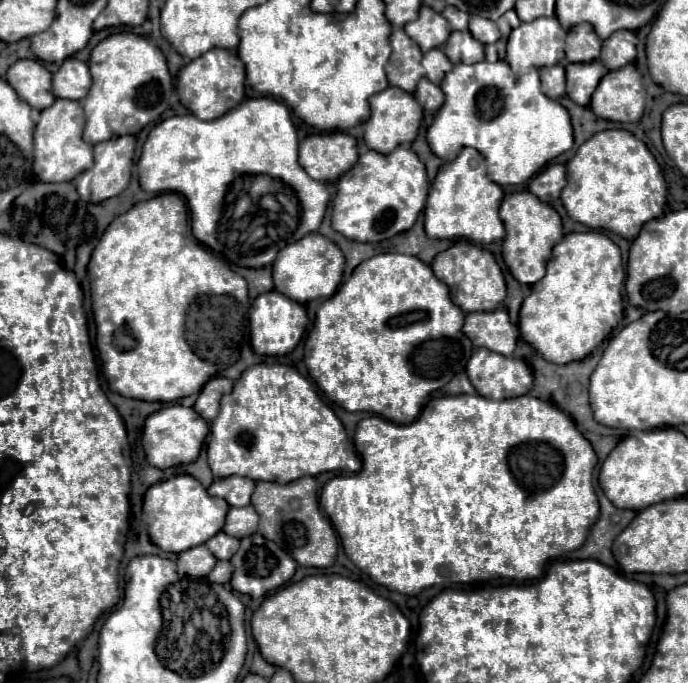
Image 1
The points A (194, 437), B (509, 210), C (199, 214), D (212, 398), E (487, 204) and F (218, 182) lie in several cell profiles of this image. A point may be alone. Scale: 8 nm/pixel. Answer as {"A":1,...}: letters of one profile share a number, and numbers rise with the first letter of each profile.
{"A":1,"B":2,"C":3,"D":4,"E":5,"F":3}

